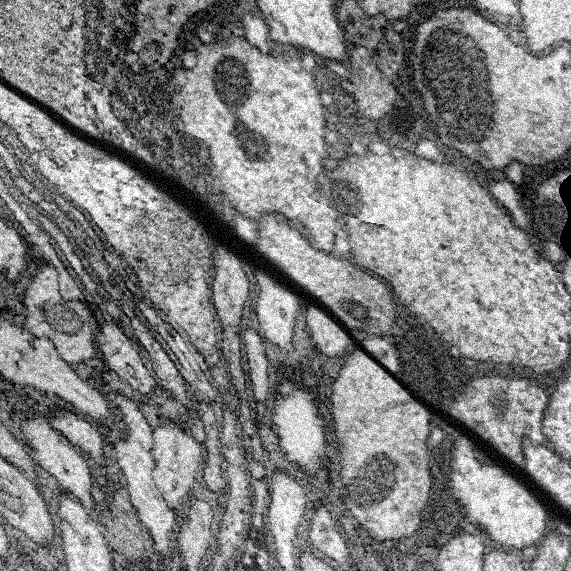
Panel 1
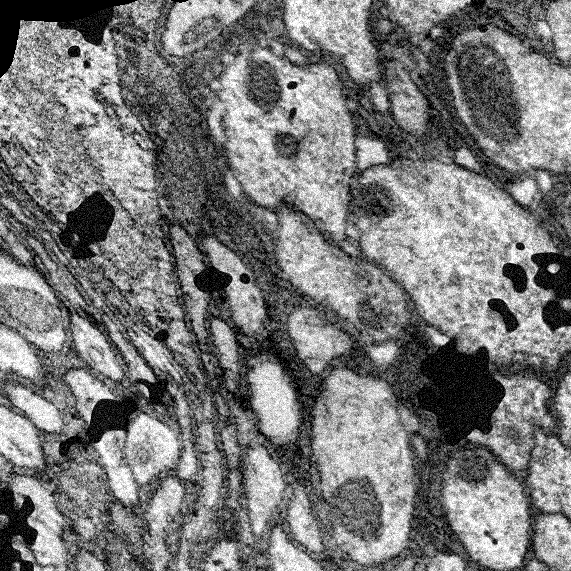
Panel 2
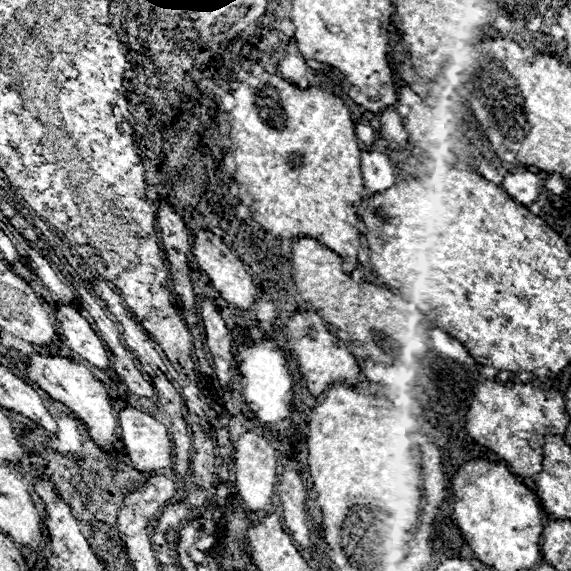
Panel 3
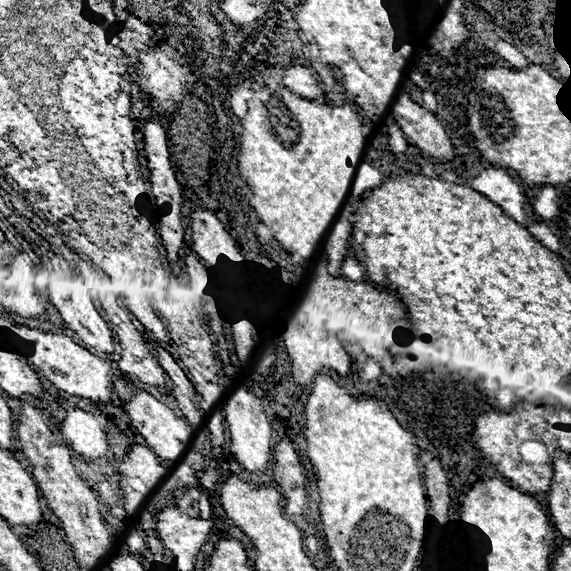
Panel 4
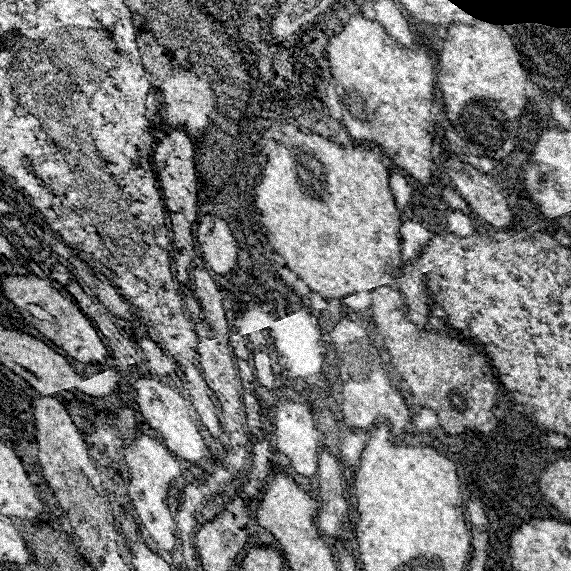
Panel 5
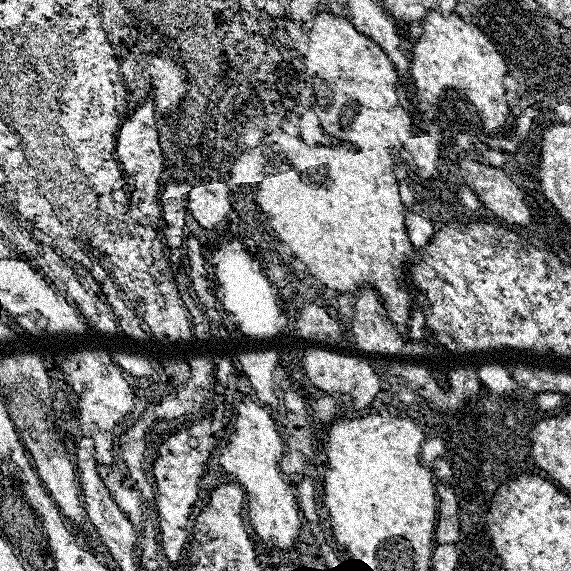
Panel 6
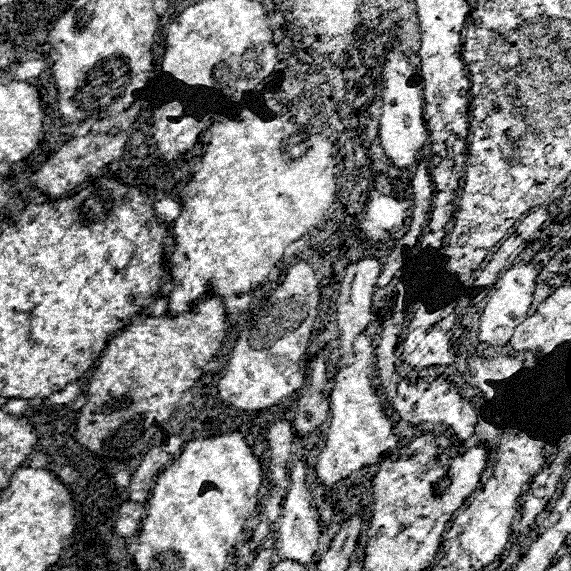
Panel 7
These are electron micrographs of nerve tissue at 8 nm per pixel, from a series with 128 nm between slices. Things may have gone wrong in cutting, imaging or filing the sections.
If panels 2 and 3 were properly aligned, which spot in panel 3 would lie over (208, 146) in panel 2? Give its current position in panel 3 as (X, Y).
(207, 154)

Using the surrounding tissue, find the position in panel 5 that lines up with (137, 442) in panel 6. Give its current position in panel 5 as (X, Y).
(166, 489)

